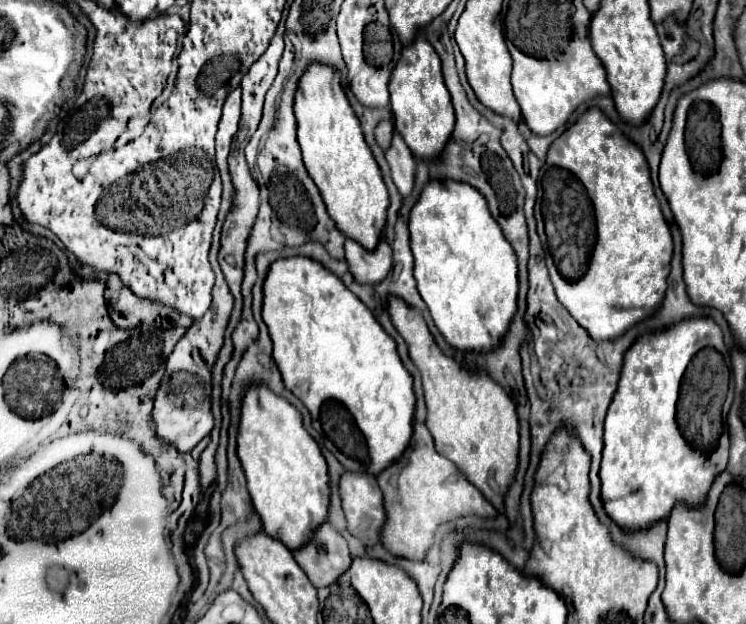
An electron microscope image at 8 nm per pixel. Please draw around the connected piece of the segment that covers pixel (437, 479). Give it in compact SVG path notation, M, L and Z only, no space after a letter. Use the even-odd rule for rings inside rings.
M414 425L414 437L404 457L378 475L378 485L384 493L384 507L388 521L382 529L382 543L394 557L410 561L426 561L426 553L434 543L438 525L456 521L466 515L496 517L496 509L484 499L484 495L456 469L452 461L436 453L434 439L426 425ZM444 485L448 487L436 487Z

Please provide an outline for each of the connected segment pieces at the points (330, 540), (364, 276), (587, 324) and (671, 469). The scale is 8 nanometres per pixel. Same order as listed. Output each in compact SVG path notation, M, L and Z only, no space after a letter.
M328 521L318 527L314 539L306 547L294 551L294 559L314 587L332 585L352 565L346 539L334 531Z
M348 239L346 241L346 263L358 283L378 285L386 279L386 275L392 269L392 249L388 247L386 239L382 239L380 245L372 253L368 253L356 241Z
M590 107L590 109L588 109L588 111L586 111L586 113L584 113L584 115L582 115L582 117L580 117L580 119L568 129L568 131L564 131L564 133L562 133L562 135L550 145L546 165L548 165L548 167L562 167L562 169L574 173L574 175L580 179L580 183L586 187L588 197L592 199L594 215L596 215L596 225L598 225L598 241L596 241L596 247L594 247L594 251L592 251L590 267L588 267L586 275L584 275L580 281L576 281L576 283L568 283L568 281L558 273L558 269L554 267L552 257L550 257L550 253L548 253L548 247L544 245L544 249L546 249L546 265L548 265L548 271L550 271L550 279L552 279L552 285L554 285L556 297L558 297L558 301L568 309L568 313L578 321L578 325L582 325L582 327L590 333L590 337L594 337L594 341L614 341L616 337L622 337L630 327L634 327L636 323L640 323L640 321L652 317L652 313L658 311L658 305L662 305L662 297L664 297L664 291L666 291L666 279L668 279L668 273L670 273L672 235L670 235L668 223L666 223L666 219L664 219L664 215L662 215L662 211L660 211L658 199L656 199L656 195L654 195L654 187L652 187L652 181L650 181L648 163L646 163L642 151L638 149L638 145L634 145L632 141L628 141L628 139L618 131L618 127L616 127L616 125L614 125L614 123L602 113L602 111L598 111L596 107Z
M694 317L684 319L682 325L672 325L662 333L650 333L640 337L634 347L628 349L624 357L624 367L620 375L618 391L608 407L606 421L604 421L604 451L602 451L602 465L600 465L600 497L604 511L608 517L624 531L642 531L646 525L654 525L658 517L670 515L674 505L686 505L698 509L710 485L716 481L720 473L724 473L728 465L728 435L720 437L720 445L712 455L702 455L690 449L690 445L680 435L676 425L676 401L680 391L682 375L692 361L692 357L705 347L711 347L724 354L726 347L720 327L710 317Z

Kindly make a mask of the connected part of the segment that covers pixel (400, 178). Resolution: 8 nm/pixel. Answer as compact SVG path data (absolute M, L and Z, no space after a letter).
M394 131L394 139L390 149L386 151L386 159L390 163L392 169L392 179L394 185L398 187L400 195L406 199L410 197L412 189L414 189L414 173L416 173L416 161L412 157L412 151L408 149L408 145L402 141L402 137L398 135L398 131Z

